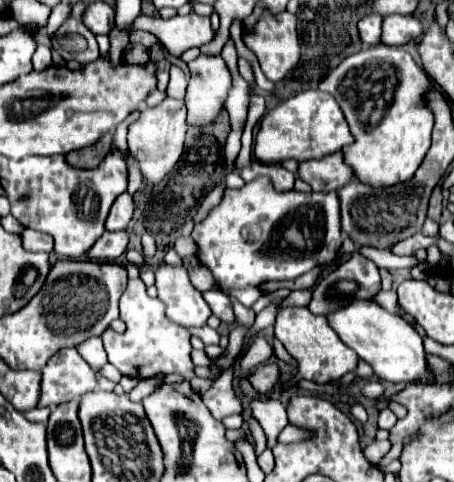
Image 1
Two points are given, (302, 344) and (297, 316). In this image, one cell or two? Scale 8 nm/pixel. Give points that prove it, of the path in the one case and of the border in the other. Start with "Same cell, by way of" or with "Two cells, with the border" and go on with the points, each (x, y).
Same cell, by way of (301, 330)

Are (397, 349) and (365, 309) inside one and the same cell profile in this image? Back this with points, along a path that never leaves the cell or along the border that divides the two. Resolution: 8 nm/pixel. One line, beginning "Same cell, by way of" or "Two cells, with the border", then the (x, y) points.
Same cell, by way of (386, 325)

